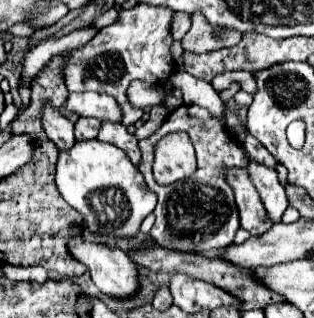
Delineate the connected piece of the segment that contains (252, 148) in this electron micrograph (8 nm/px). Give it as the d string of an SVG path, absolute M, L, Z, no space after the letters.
M247 132L247 136L245 136L245 140L243 140L243 146L245 146L245 150L255 158L255 160L261 160L261 164L265 164L265 166L269 166L269 168L275 168L275 164L277 164L277 160L267 152L267 148L257 140L257 138L253 138L249 132Z

